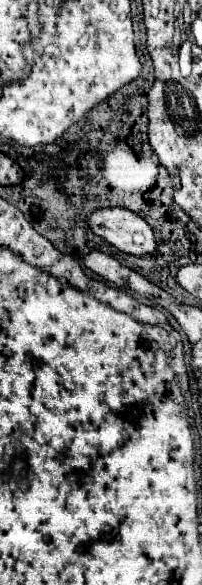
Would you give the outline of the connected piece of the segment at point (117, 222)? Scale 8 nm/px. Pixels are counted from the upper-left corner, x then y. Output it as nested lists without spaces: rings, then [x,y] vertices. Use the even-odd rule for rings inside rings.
[[[99,208],[87,216],[87,226],[125,254],[147,256],[157,248],[149,224],[127,208]]]

